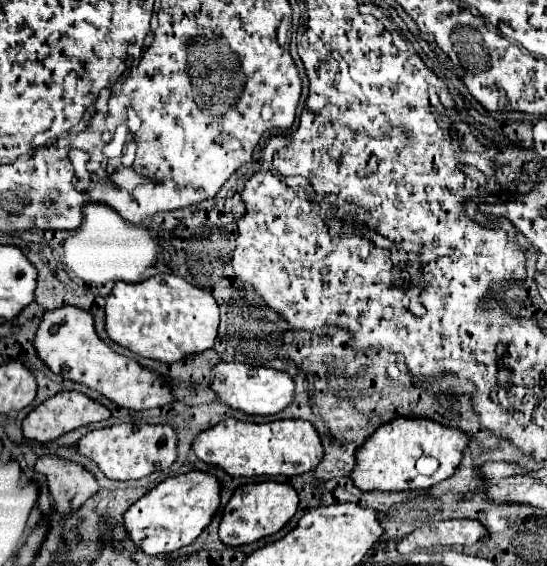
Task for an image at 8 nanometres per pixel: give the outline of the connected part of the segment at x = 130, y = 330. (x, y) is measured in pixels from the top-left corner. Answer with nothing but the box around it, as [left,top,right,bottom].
[105,273,219,363]

